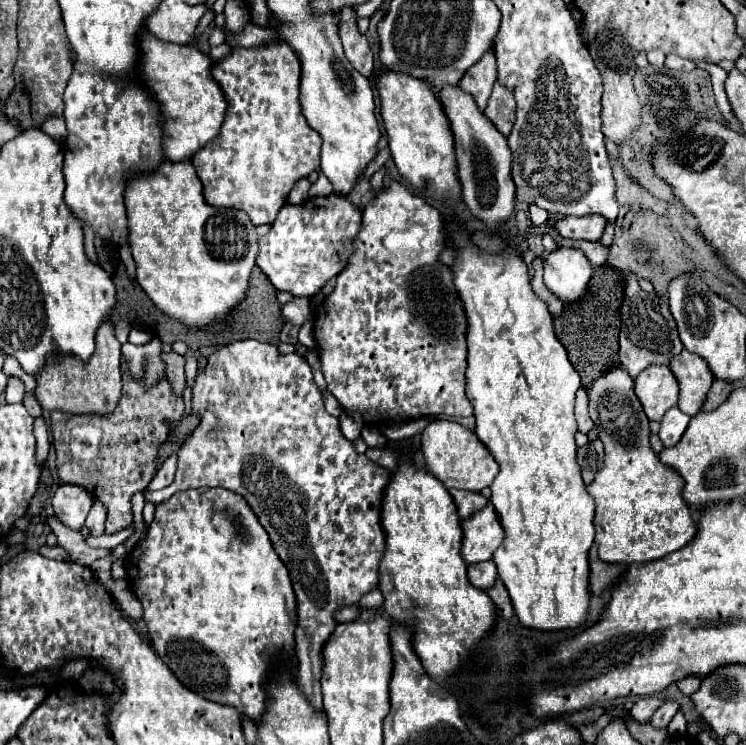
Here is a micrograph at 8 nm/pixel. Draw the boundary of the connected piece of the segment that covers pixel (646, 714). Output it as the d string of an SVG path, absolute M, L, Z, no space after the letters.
M649 696L649 698L641 698L635 702L635 706L631 708L631 716L637 720L637 722L649 722L651 714L665 702L667 698L655 698L655 696Z

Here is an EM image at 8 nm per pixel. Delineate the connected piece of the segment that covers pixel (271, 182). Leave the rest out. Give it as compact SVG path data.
M271 42L255 48L233 48L223 60L213 62L211 74L227 98L229 110L225 112L225 120L217 138L191 156L197 176L203 184L205 200L211 206L243 210L253 224L271 224L281 206L287 202L287 194L295 182L307 178L319 168L321 136L311 130L311 126L307 126L307 120L299 110L299 58L291 46L283 42Z

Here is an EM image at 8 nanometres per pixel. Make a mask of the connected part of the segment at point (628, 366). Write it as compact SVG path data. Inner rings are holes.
M621 272L625 274L625 300L621 306L621 332L619 332L619 362L621 366L633 376L637 378L639 372L643 372L647 366L651 364L669 364L669 360L673 356L677 356L683 350L679 332L677 332L677 324L669 312L669 302L657 294L649 294L643 292L637 284L637 278L629 272Z

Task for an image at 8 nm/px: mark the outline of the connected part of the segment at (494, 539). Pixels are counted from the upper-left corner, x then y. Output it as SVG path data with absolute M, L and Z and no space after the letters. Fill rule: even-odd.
M491 504L475 512L471 518L467 518L467 522L461 522L461 530L461 556L467 564L489 560L497 546L503 542L503 528Z

